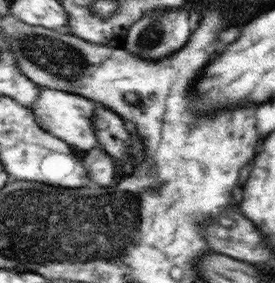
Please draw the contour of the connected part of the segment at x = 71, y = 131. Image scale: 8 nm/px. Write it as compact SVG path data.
M42 88L37 101L31 107L31 111L37 116L37 123L40 123L45 131L61 138L62 141L82 154L94 148L100 148L94 131L94 118L97 107L104 106L95 100L87 99L85 96L75 95L73 92Z

